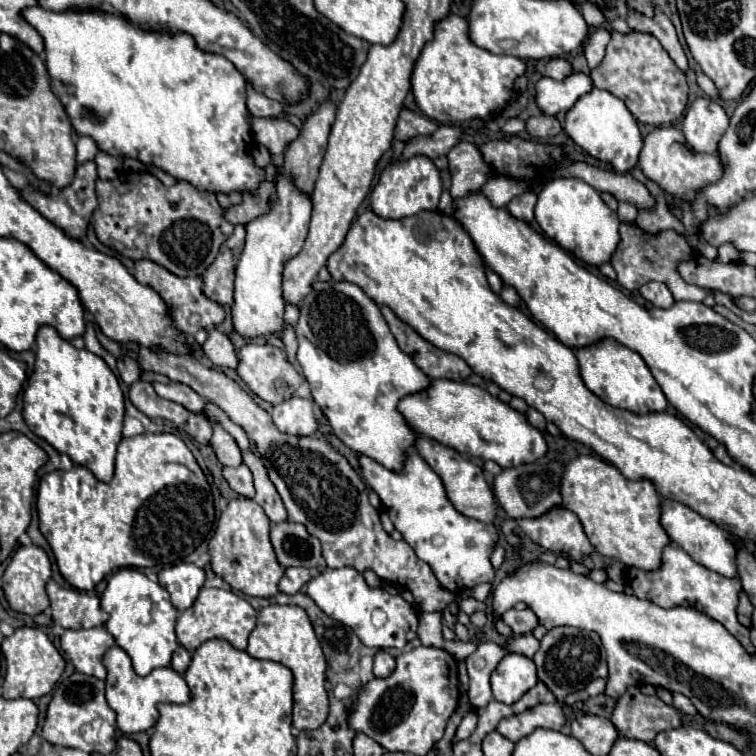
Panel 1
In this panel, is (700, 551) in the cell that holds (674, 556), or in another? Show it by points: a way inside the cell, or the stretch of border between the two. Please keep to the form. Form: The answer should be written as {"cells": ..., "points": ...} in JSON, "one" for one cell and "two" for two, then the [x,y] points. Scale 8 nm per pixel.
{"cells":"two","points":[[671,543],[680,546],[698,564],[702,564],[708,570],[718,572],[718,574],[726,578],[737,577]]}

